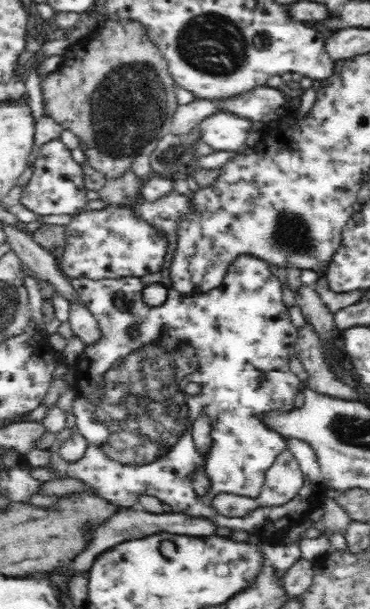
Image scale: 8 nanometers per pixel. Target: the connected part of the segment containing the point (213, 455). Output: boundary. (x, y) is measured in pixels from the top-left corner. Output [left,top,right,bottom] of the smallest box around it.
[49,189,331,545]

